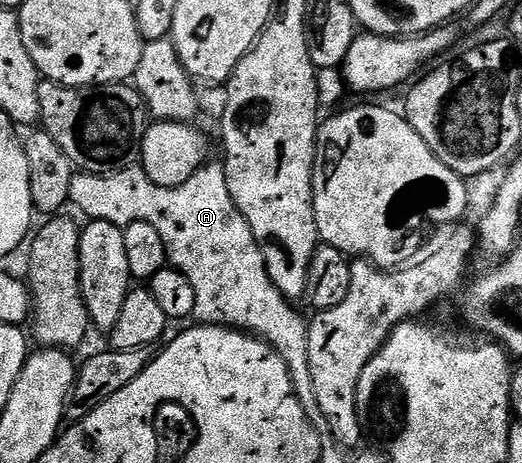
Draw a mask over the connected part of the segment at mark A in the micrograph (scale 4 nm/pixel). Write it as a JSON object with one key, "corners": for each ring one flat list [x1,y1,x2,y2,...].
{"corners":[[209,161,203,167,197,169,194,177,190,177,190,181,186,181,177,187,163,187,162,185,154,185,154,181,150,181,150,177,146,177,144,168,139,165,123,167,121,171,114,173,106,173,105,175,89,175,87,173,76,173,72,176,72,184,70,185,70,203,74,208,77,207,82,214,88,215,89,220,97,219,98,221,110,221,119,227,129,227,134,221,146,221,146,225,154,225,154,229,158,229,158,234,162,236,162,241,166,241,166,253,168,254,168,262,173,267,177,267,182,274,190,281,190,285,194,285,194,313,192,319,200,325,211,325,213,327,230,327,238,331,246,331,249,335,256,336,257,339,263,339,264,342,270,344,282,358,288,363,290,369,290,377,292,384,296,390,298,401,302,401,302,409,306,413,306,417,310,421,312,430,318,433,321,444,328,445,333,442,332,430,330,429,330,421,326,421,326,413,322,413,322,405,318,405,318,397,314,394,314,377,310,373,310,341,308,340,308,324,307,318,303,319,298,312,295,311,293,300,287,299,284,294,270,281,268,270,266,269,266,261,262,257,262,249,258,245,258,241,254,237,254,233,250,229,250,225,246,221,246,217,242,217,242,213,238,209,238,205,234,205,234,197,230,197,230,185,226,185,226,173,224,172,223,162]]}

